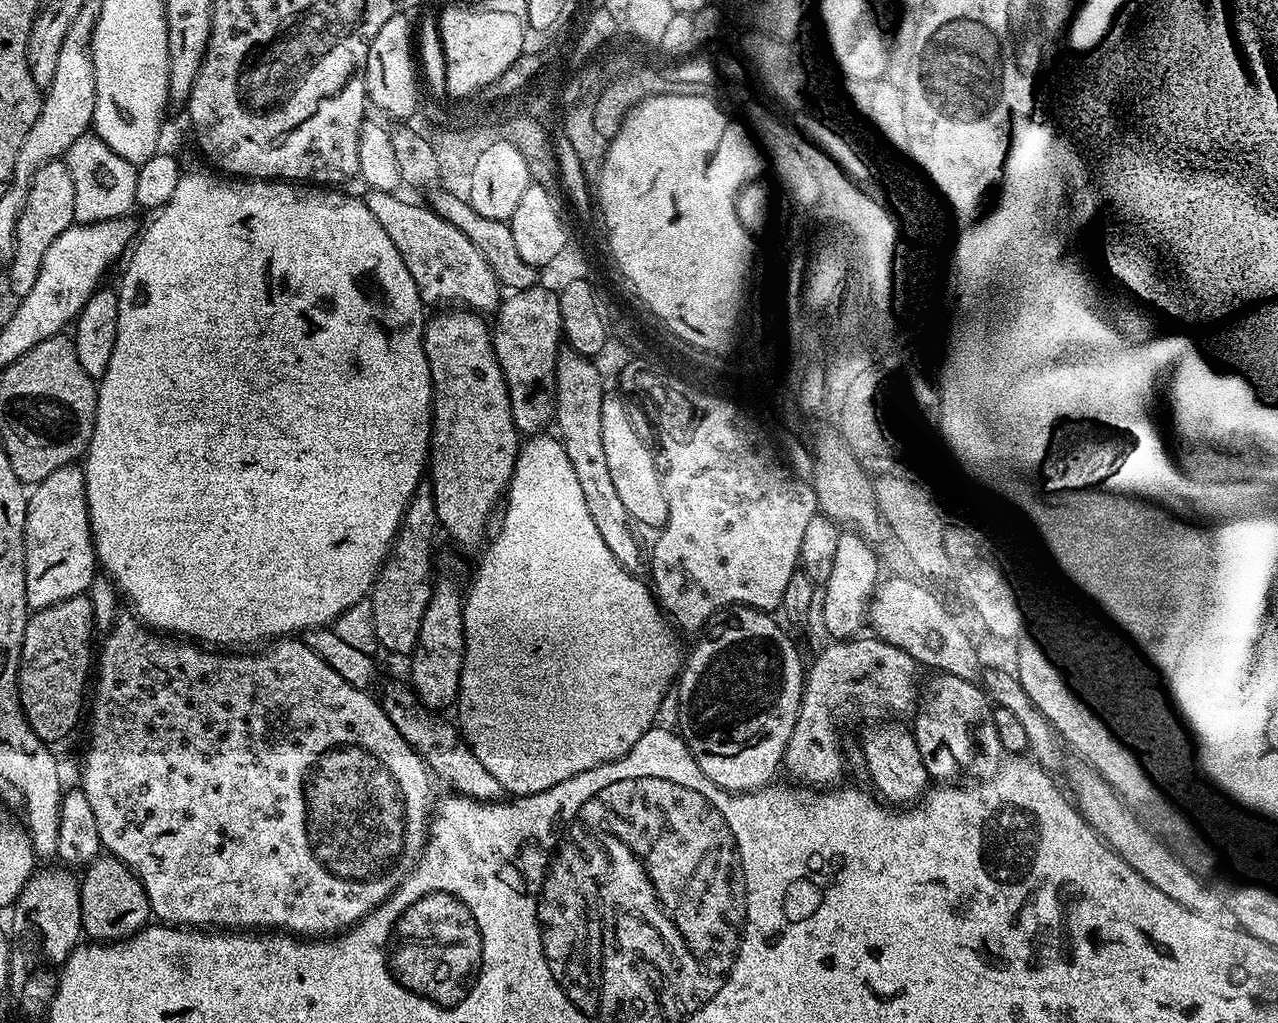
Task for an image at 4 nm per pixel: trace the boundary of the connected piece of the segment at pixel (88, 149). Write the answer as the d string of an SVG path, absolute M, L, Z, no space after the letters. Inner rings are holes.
M87 132L65 152L64 161L74 180L74 214L79 224L96 224L125 216L136 204L137 167L112 150L100 137Z

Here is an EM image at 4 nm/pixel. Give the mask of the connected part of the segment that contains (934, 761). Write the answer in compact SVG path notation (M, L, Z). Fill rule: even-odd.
M936 674L932 677L934 677L933 680L928 684L928 697L925 698L924 705L922 705L923 700L919 705L919 708L921 707L920 713L918 713L918 708L918 711L915 713L915 716L917 715L916 721L913 722L912 729L910 729L910 735L916 740L918 754L926 766L929 777L931 777L931 779L936 782L956 782L952 780L958 779L959 776L963 774L963 772L968 772L971 770L971 768L977 772L977 777L983 778L989 775L990 767L988 768L988 763L991 762L992 756L996 756L998 754L1001 755L1002 749L1000 743L998 742L998 738L996 737L996 731L993 728L992 708L990 707L987 696L985 695L985 691L977 683L971 684L968 681L963 681L962 678L943 674Z

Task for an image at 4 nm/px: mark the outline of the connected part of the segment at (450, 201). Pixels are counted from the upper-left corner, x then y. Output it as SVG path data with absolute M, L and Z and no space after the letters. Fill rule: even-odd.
M437 190L432 196L430 208L441 219L448 220L449 223L453 224L455 228L460 230L474 244L476 249L480 251L482 258L486 260L486 266L496 276L497 283L505 289L511 290L512 292L521 292L522 290L533 287L537 283L537 269L532 268L518 258L518 254L514 250L512 235L505 221L482 218L480 214L473 211L463 195L455 192Z

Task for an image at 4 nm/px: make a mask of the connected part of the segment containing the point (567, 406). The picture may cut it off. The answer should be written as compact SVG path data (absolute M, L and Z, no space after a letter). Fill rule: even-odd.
M567 346L557 351L554 432L566 450L566 458L570 458L570 466L574 466L574 474L578 477L582 489L582 498L586 498L586 510L590 510L590 518L594 521L594 526L598 526L598 534L602 534L602 542L610 546L610 554L614 554L614 558L620 565L628 572L636 574L641 571L639 568L643 564L645 567L646 552L645 549L644 552L640 549L634 521L628 516L626 507L622 506L617 489L610 480L605 451L602 450L600 422L606 390L600 385L599 370L592 364L595 363L589 357L582 356Z

